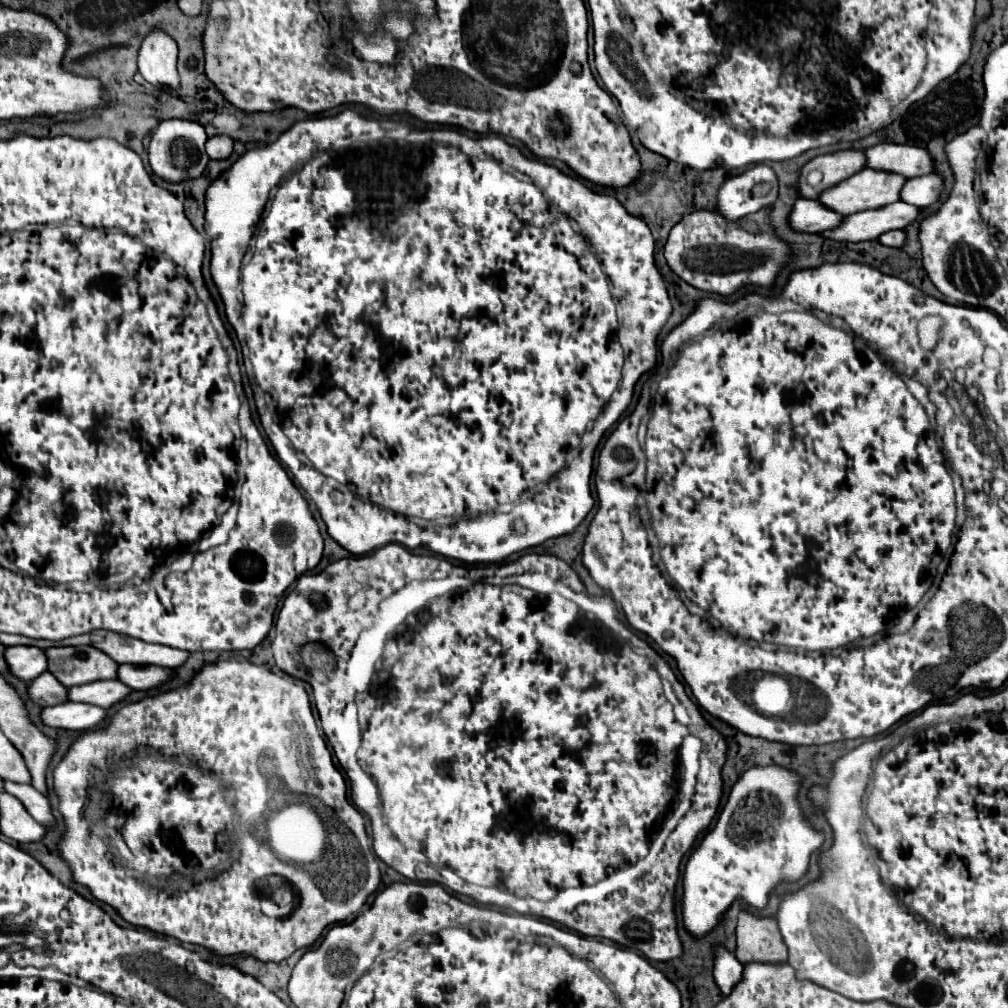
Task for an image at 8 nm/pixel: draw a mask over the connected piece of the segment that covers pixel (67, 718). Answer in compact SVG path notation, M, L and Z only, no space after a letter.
M63 702L41 710L41 722L45 726L63 730L91 730L99 726L103 718L105 718L103 708L79 702Z

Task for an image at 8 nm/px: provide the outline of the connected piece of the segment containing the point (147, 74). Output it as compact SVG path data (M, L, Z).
M153 28L139 48L139 72L157 88L179 88L177 42L163 30Z

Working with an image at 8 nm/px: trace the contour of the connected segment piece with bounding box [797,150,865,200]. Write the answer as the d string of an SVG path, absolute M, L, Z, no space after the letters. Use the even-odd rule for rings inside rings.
M841 150L841 152L817 156L801 168L797 180L797 192L803 198L817 200L823 190L847 180L861 168L865 168L863 150ZM811 174L813 180L807 180Z

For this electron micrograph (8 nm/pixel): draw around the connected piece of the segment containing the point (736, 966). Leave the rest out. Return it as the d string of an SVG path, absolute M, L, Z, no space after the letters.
M723 946L715 952L715 984L719 986L721 994L727 996L743 978L743 964L737 962L733 954L729 954Z

